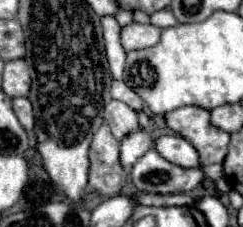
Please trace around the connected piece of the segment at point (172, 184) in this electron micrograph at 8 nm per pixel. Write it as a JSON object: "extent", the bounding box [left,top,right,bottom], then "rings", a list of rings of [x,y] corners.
{"extent":[131,149,205,195],"rings":[[[155,149],[147,151],[131,169],[131,181],[141,193],[161,193],[161,195],[165,195],[165,193],[187,193],[187,191],[193,191],[197,185],[201,185],[203,179],[205,179],[205,171],[201,167],[185,169],[185,167],[173,165],[167,159],[163,159]]]}

